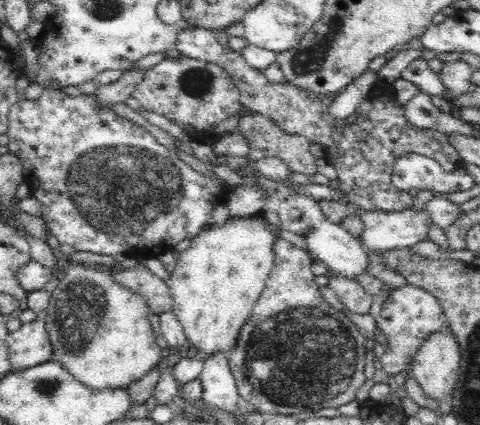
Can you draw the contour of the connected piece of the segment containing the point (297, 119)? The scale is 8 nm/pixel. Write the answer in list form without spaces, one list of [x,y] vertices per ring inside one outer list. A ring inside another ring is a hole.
[[[193,27],[192,29],[185,29],[184,31],[185,32],[183,32],[183,30],[180,29],[179,40],[177,40],[177,50],[179,50],[179,52],[183,52],[185,57],[205,61],[208,63],[213,63],[221,67],[221,69],[223,69],[223,71],[225,71],[225,73],[227,73],[227,75],[229,75],[229,77],[233,79],[233,83],[235,83],[235,87],[237,87],[237,91],[239,91],[239,101],[241,101],[242,106],[248,108],[249,110],[258,112],[259,114],[262,114],[267,118],[270,118],[275,124],[277,124],[277,126],[280,126],[285,132],[288,132],[289,134],[303,135],[305,138],[307,138],[311,145],[319,144],[321,145],[321,147],[323,147],[323,149],[325,149],[326,161],[329,164],[331,164],[331,166],[334,166],[336,168],[337,179],[340,182],[342,194],[345,195],[345,199],[347,199],[347,206],[350,212],[393,212],[397,210],[400,211],[403,210],[403,208],[409,208],[413,206],[413,197],[408,192],[403,192],[402,190],[400,190],[400,188],[397,188],[392,181],[392,174],[394,171],[395,161],[398,158],[401,158],[402,156],[414,154],[417,154],[419,156],[428,156],[429,158],[435,160],[435,162],[439,163],[439,165],[441,165],[441,169],[443,169],[443,171],[447,173],[455,172],[457,168],[461,167],[463,164],[463,162],[460,160],[460,156],[458,155],[457,149],[453,148],[453,145],[449,142],[447,134],[439,132],[435,128],[416,128],[416,126],[412,125],[412,122],[410,122],[410,120],[407,120],[407,117],[405,116],[404,104],[399,104],[395,100],[394,94],[392,93],[392,89],[389,87],[389,83],[384,82],[383,80],[378,80],[376,82],[375,86],[373,86],[373,88],[369,90],[368,96],[363,96],[363,98],[359,98],[359,104],[357,104],[355,112],[351,112],[351,114],[349,114],[349,116],[352,115],[354,120],[351,123],[344,124],[344,126],[337,126],[336,123],[339,121],[339,118],[335,118],[334,116],[332,116],[330,108],[332,107],[332,102],[336,99],[336,96],[340,92],[329,92],[329,94],[312,94],[312,92],[308,92],[308,90],[305,90],[304,88],[299,88],[298,84],[293,84],[292,82],[289,82],[286,79],[284,82],[268,81],[267,77],[265,77],[263,73],[263,69],[259,70],[257,68],[251,68],[251,66],[249,66],[249,64],[246,63],[246,60],[243,58],[243,55],[240,52],[234,51],[232,48],[226,48],[222,46],[217,41],[216,34],[212,30],[201,27]]]

